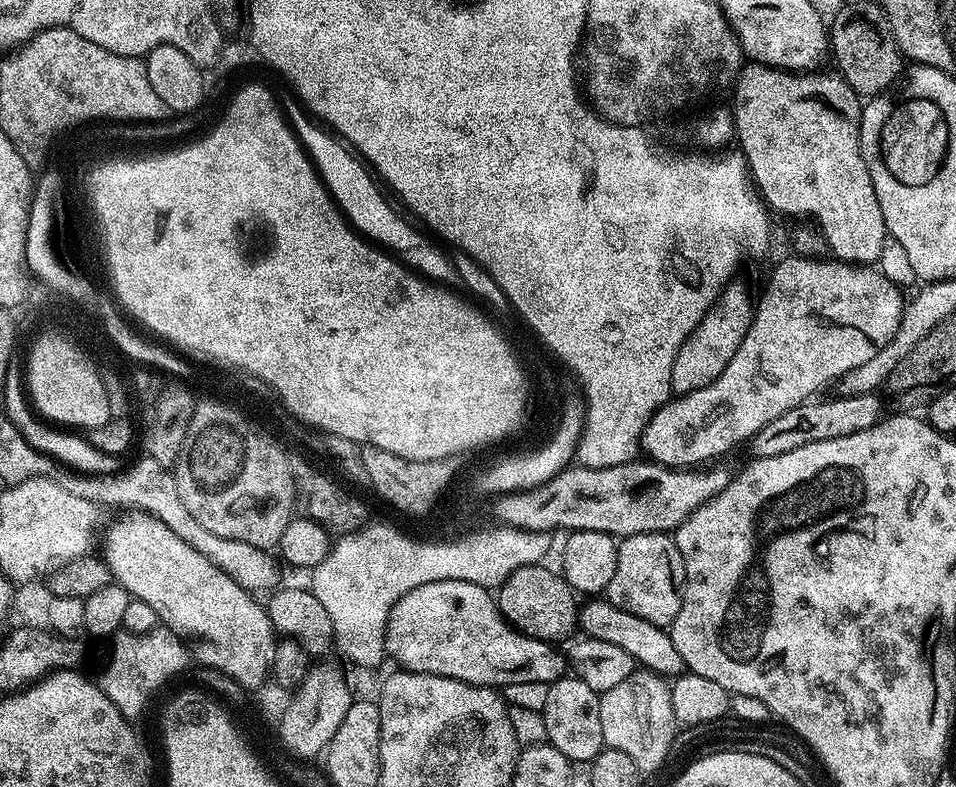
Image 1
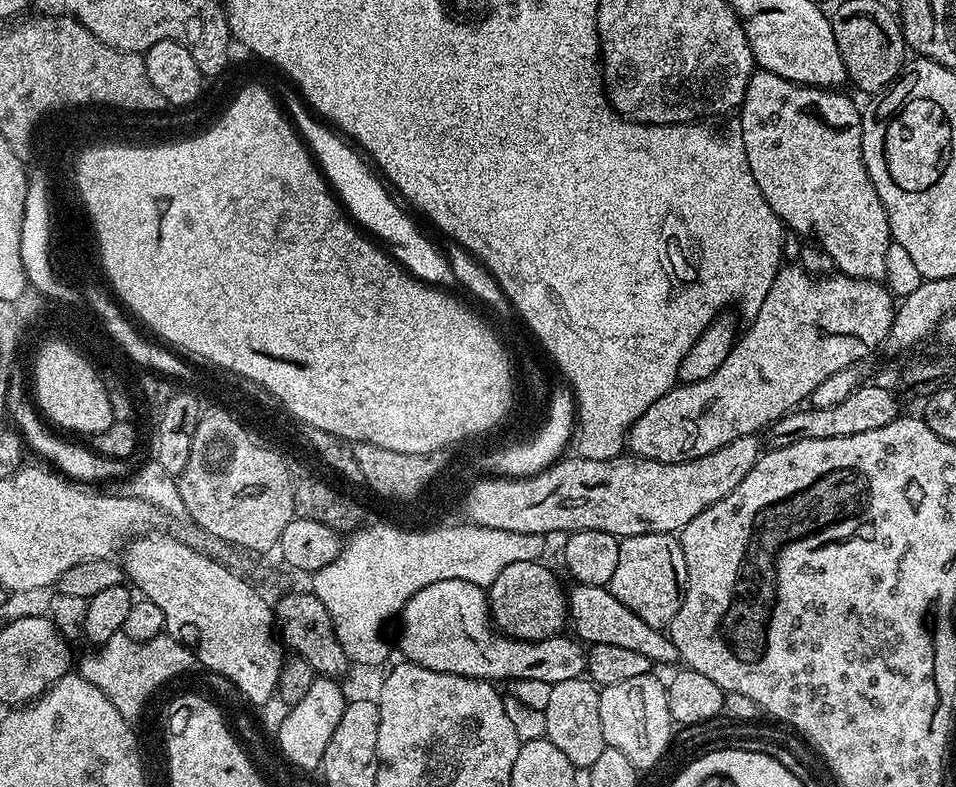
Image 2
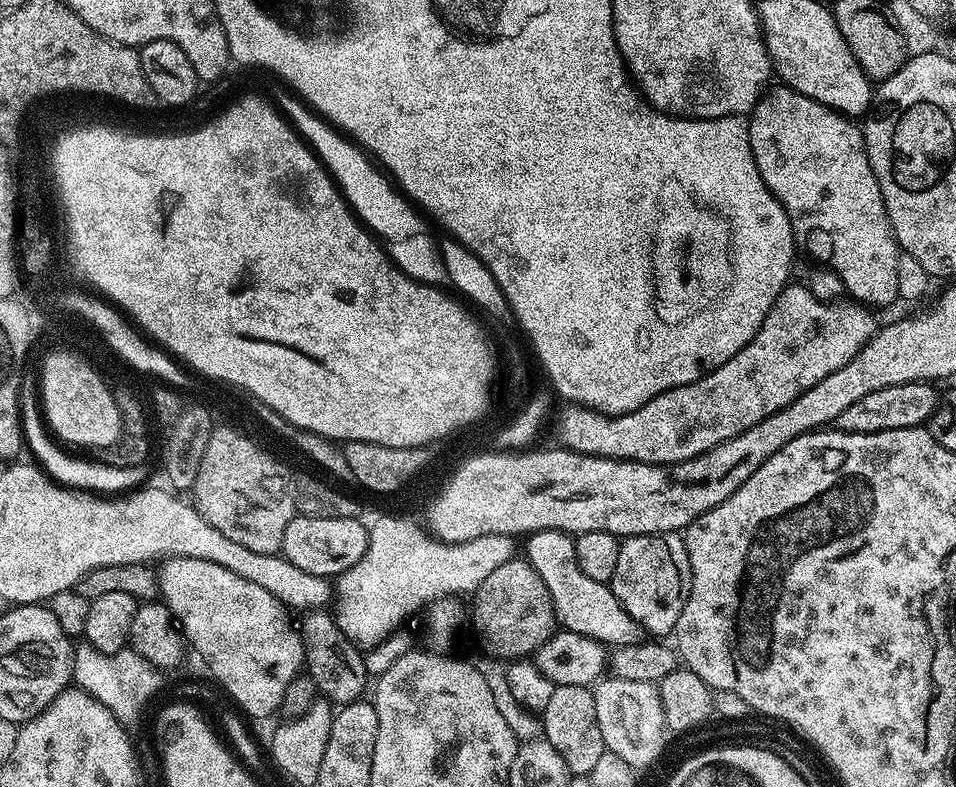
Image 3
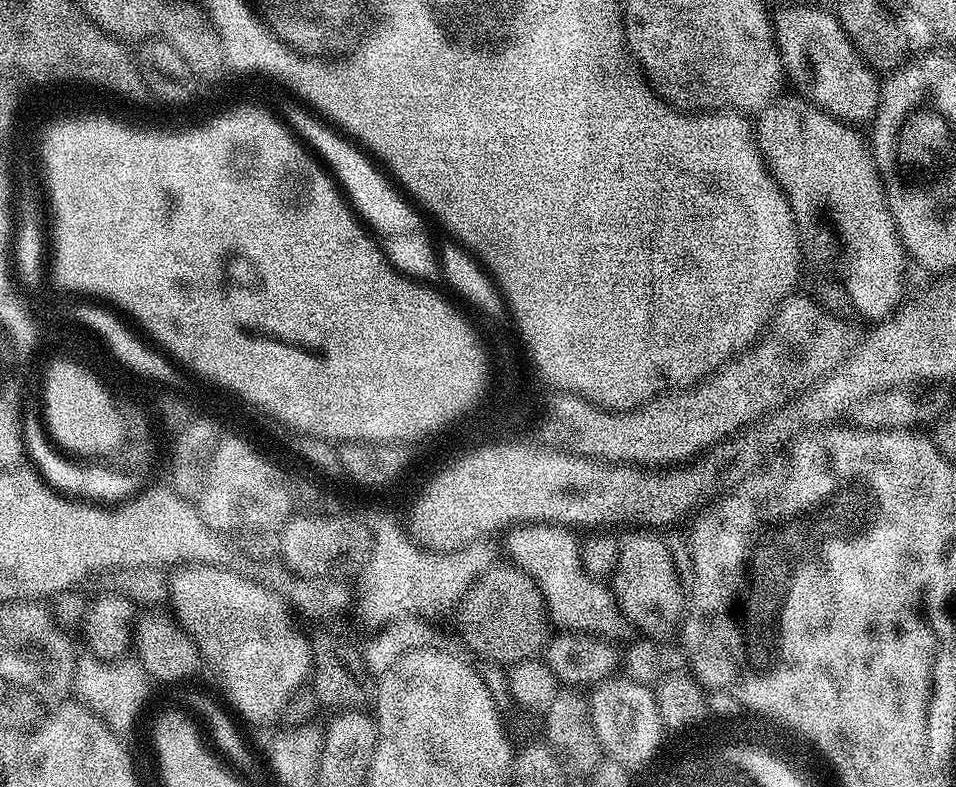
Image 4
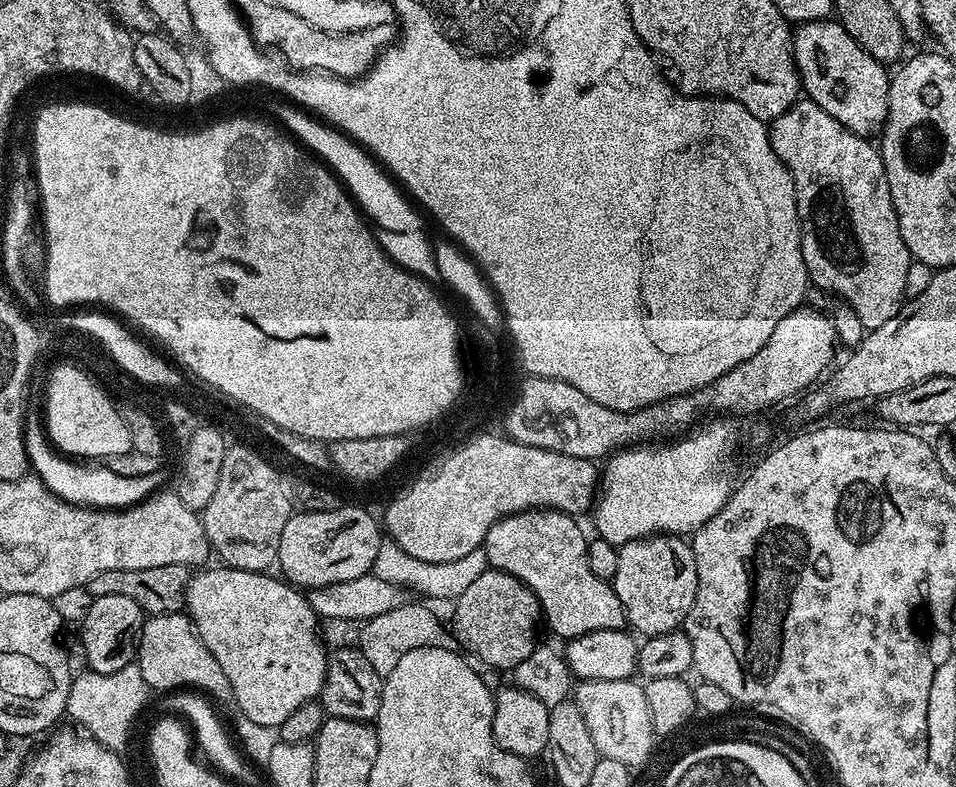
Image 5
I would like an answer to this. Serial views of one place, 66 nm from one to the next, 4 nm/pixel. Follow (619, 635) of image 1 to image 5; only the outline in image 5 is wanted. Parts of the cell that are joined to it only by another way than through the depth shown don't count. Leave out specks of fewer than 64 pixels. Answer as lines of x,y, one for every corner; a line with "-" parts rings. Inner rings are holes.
541,508
531,512
516,512
513,516
502,518
490,526
482,545
489,565
498,571
513,575
520,579
526,587
537,596
546,624
552,627
556,636
564,636
565,641
575,636
590,634
594,630
610,630
624,628
626,617
622,602
618,602
618,594
609,581
598,578
594,570
590,570
588,561
589,537
579,528
577,517
568,516
564,512
553,512
551,508

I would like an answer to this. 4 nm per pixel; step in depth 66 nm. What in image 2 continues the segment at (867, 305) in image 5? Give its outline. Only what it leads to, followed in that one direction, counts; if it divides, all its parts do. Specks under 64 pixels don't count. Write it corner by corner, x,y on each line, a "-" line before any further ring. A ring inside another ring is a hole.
753,71
738,109
738,135
744,143
746,162
750,162
750,174
754,174
758,190
762,190
777,218
791,231
793,228
796,232
813,232
837,273
880,282
886,270
886,250
893,243
892,231
862,158
861,109
856,109
855,102
842,93
831,88
795,84
773,72

